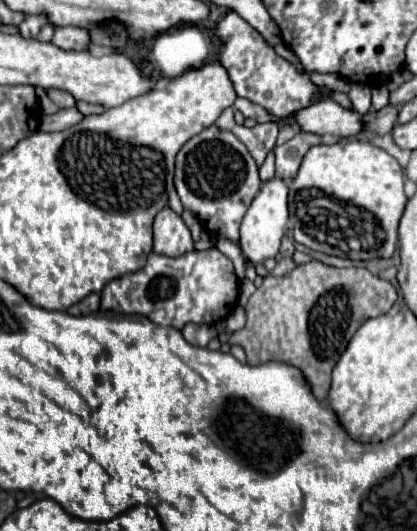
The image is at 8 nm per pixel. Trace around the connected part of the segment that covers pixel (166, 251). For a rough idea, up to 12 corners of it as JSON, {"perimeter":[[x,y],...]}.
{"perimeter":[[168,206],[154,220],[154,252],[194,250],[184,220]]}

